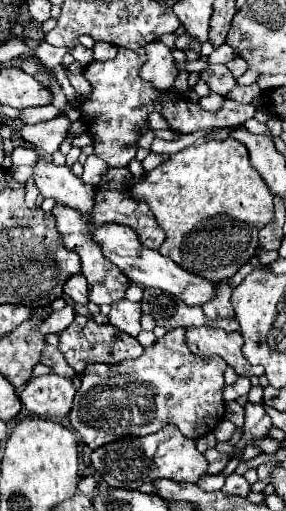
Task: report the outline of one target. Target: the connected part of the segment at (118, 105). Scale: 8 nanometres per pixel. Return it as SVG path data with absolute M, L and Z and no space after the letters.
M118 48L118 56L108 62L90 62L84 68L84 76L92 86L92 92L78 100L76 108L80 110L80 120L86 128L86 132L94 140L94 154L102 158L110 168L128 166L128 162L136 156L138 140L142 136L142 130L148 130L148 114L158 110L172 130L180 134L190 134L202 128L222 128L222 126L238 126L246 120L254 118L256 108L252 104L242 104L230 98L224 98L222 108L216 112L204 110L200 104L194 104L180 94L172 90L158 90L150 86L150 82L140 78L140 68L146 62L144 50L126 50Z

